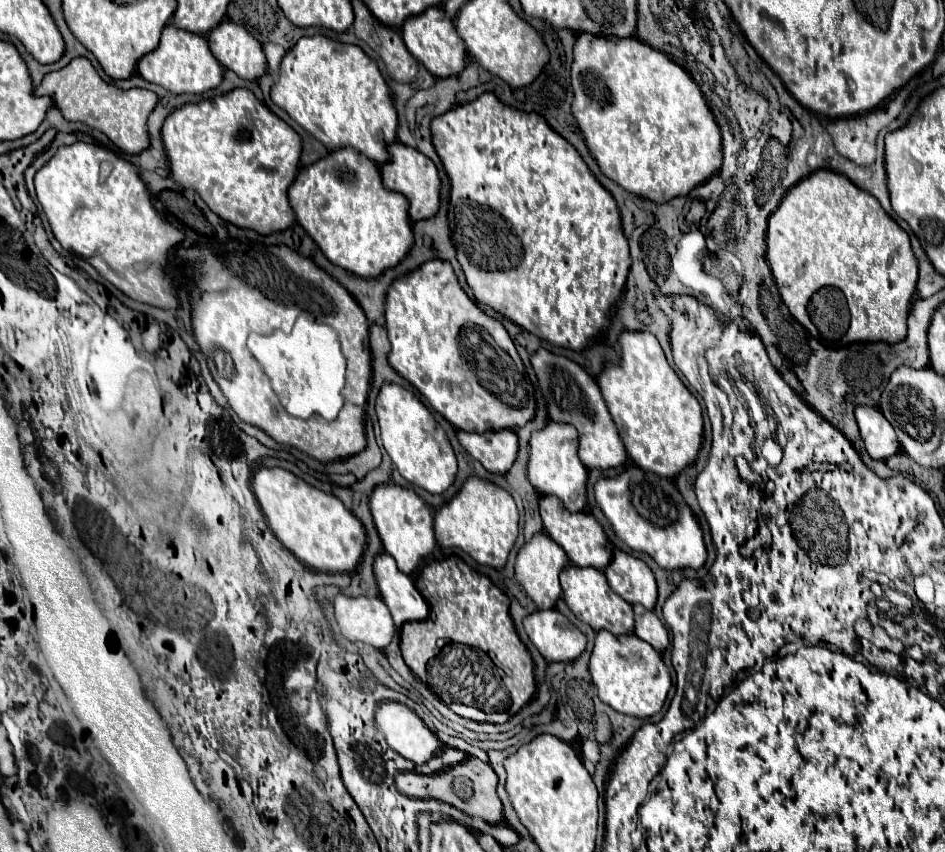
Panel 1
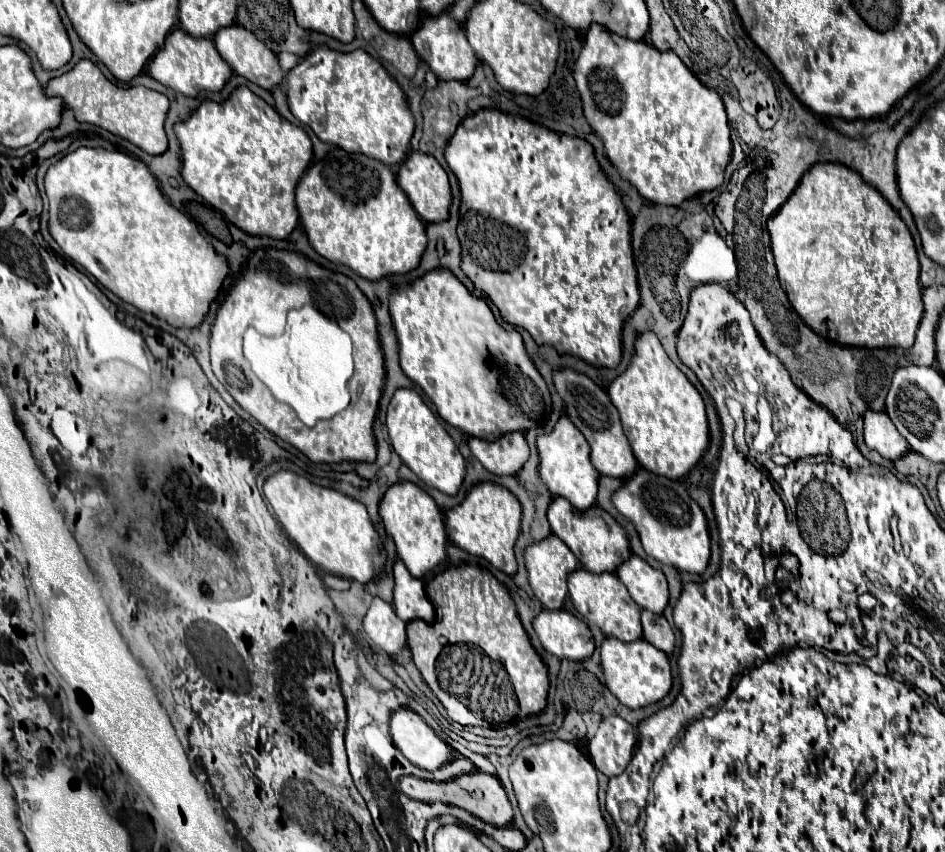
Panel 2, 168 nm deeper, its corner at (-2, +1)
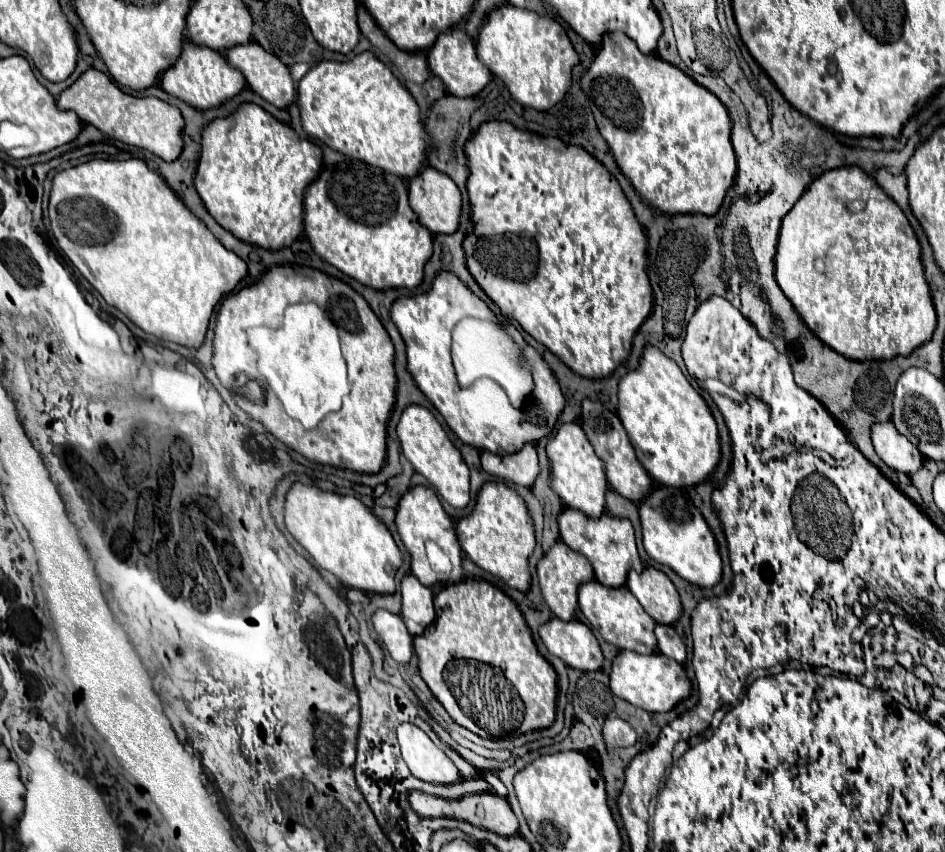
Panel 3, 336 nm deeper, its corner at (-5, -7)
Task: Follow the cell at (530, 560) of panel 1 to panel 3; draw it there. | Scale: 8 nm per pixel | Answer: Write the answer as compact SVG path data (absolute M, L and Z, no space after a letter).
M556 542L556 546L552 546L538 562L538 580L540 580L540 590L542 590L542 598L544 602L548 604L548 608L552 610L552 614L556 618L562 618L562 620L572 620L574 618L574 610L578 606L578 600L576 600L576 594L578 594L578 586L592 580L594 578L594 572L592 572L592 566L590 562L570 550L564 542Z

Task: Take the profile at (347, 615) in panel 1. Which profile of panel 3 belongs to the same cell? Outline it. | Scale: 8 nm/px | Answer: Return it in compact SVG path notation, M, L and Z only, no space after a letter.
M376 610L372 616L372 626L376 634L382 638L394 662L406 664L412 658L412 652L414 652L412 636L398 614L392 614L388 610Z

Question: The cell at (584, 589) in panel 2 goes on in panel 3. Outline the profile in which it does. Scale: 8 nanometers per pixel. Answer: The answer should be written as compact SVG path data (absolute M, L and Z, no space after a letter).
M590 580L578 588L578 604L582 614L588 618L590 626L616 648L634 650L640 654L652 654L656 650L656 636L654 636L656 622L652 622L652 618L644 612L640 602L626 586L608 588L598 580Z

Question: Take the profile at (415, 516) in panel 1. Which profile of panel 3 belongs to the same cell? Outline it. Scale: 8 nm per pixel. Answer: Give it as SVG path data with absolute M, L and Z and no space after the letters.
M412 486L398 504L396 528L412 556L412 574L424 584L432 586L437 582L458 582L462 578L462 550L454 534L454 524L444 512L438 496L426 486Z

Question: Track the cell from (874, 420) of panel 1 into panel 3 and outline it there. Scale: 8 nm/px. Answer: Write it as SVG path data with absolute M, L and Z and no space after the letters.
M890 420L872 426L872 444L882 462L896 472L914 474L924 462L924 456L918 452L918 448L904 438Z

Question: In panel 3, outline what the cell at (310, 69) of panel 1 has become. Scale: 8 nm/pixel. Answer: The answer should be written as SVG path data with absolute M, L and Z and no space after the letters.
M364 52L350 62L322 60L298 82L296 92L302 126L312 138L396 176L414 178L420 172L430 146L420 108L390 68L372 52Z

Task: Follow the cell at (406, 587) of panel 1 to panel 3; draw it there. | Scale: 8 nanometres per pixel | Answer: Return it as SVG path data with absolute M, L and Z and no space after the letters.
M412 574L402 578L402 612L400 612L408 632L412 636L422 634L434 622L434 604L432 590L422 586L420 580Z

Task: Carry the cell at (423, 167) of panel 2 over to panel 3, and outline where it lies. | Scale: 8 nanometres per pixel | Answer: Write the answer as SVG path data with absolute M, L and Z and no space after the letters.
M426 166L420 174L416 174L410 180L410 184L408 184L408 198L410 198L412 210L418 216L418 222L422 226L426 226L432 234L452 234L452 232L456 232L462 198L460 198L460 190L452 182L452 178L448 178L446 174Z

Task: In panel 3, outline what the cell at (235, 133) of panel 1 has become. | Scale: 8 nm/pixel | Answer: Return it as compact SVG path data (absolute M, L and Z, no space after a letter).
M246 102L234 114L216 118L204 128L204 146L196 168L194 186L212 218L236 238L266 250L280 250L290 246L302 232L304 190L318 176L320 166L322 150L316 144L298 138L288 124L282 124L264 108Z

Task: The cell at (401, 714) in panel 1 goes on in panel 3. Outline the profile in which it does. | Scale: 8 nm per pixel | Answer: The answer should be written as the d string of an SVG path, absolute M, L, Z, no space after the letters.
M400 724L398 742L402 758L416 778L432 784L454 784L460 780L460 772L454 762L418 726Z

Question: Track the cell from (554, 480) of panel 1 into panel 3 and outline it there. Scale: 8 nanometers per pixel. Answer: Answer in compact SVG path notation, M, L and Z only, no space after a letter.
M562 424L552 440L546 444L546 454L552 466L552 490L560 496L564 506L576 508L590 518L598 518L604 512L604 494L608 490L608 482L604 476L602 460L596 456L592 444L582 432L580 424Z

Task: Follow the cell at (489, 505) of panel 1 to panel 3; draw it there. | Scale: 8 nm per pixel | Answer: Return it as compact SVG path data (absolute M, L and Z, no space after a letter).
M486 482L478 494L472 514L456 524L456 536L462 552L482 570L502 578L510 588L526 592L530 586L528 558L534 550L534 526L524 500L516 490L500 482Z

